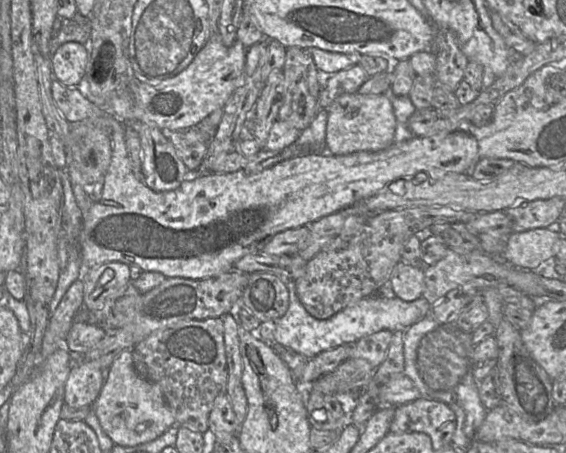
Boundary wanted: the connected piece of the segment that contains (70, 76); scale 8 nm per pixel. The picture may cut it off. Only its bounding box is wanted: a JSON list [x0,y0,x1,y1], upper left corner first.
[51,41,88,86]

